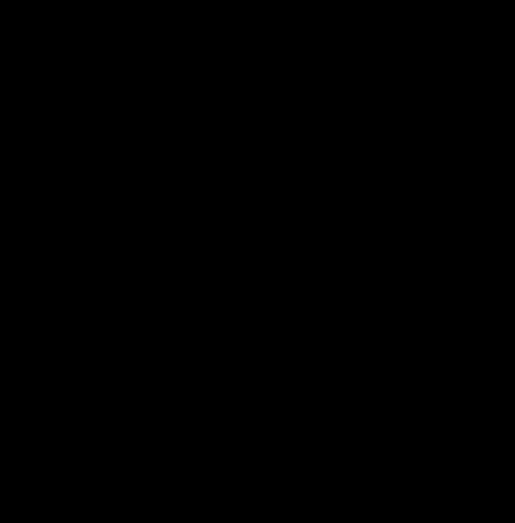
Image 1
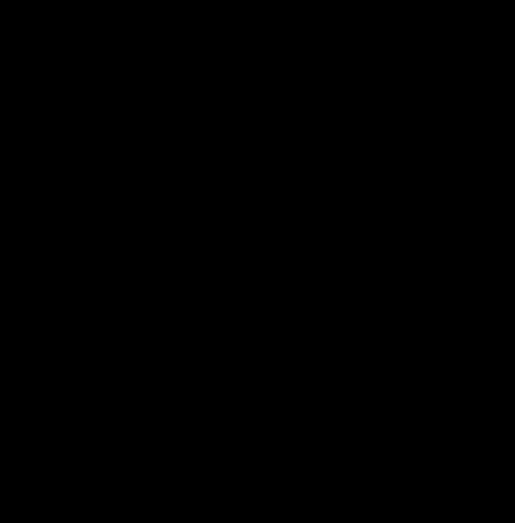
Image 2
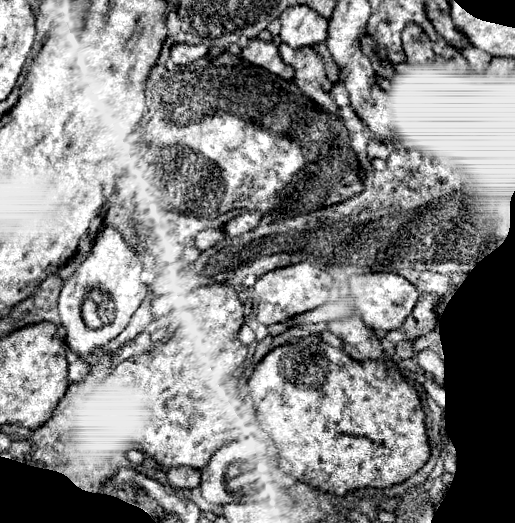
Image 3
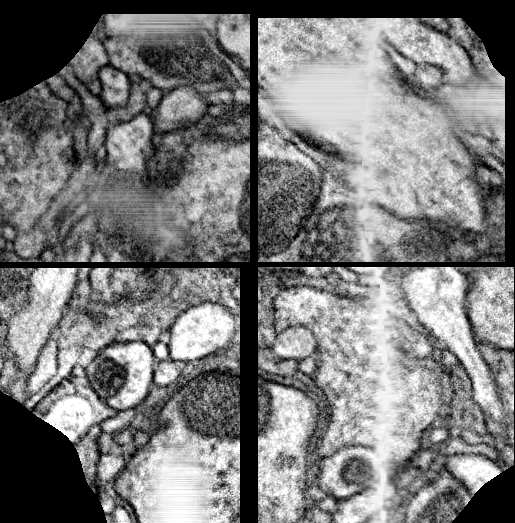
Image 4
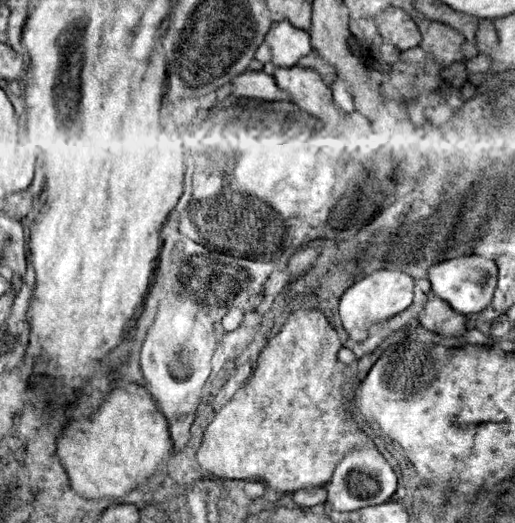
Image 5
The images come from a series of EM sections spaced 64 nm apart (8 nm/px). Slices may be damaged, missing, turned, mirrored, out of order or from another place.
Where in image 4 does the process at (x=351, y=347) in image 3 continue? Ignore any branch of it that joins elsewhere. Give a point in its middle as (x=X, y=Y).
(x=166, y=373)

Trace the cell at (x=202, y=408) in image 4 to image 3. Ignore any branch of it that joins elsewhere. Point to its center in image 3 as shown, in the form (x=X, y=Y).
(x=343, y=425)

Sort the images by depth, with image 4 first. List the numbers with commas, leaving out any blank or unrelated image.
4, 5, 3

